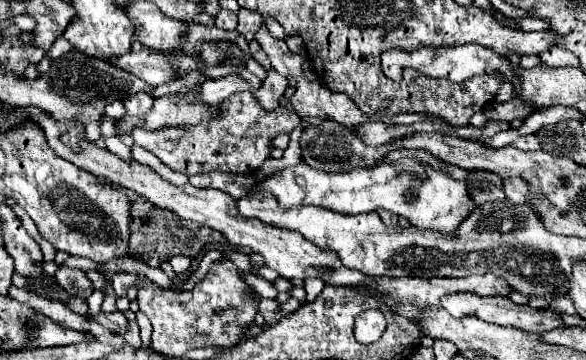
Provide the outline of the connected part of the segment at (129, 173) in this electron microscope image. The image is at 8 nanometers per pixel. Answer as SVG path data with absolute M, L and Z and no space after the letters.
M26 107L24 109L24 117L30 117L34 123L38 123L44 131L46 131L46 138L48 145L54 152L68 161L72 161L74 165L90 171L92 175L100 177L100 179L108 179L110 183L118 185L118 187L124 187L124 189L130 189L134 191L136 195L142 195L146 197L148 201L152 201L156 207L160 209L168 209L168 211L174 211L178 217L182 219L190 219L190 221L196 221L196 223L204 223L216 231L220 231L230 243L236 243L240 247L248 247L252 249L254 253L260 253L266 261L266 265L274 271L278 271L282 277L288 277L288 279L306 279L310 275L316 275L314 267L328 267L332 271L332 275L328 277L328 283L330 285L364 285L370 277L366 275L360 275L360 271L356 269L348 269L340 263L340 259L336 257L336 253L332 251L322 251L318 249L314 243L310 243L304 235L296 233L296 231L286 231L286 229L276 229L272 225L266 225L258 219L246 219L242 215L238 215L236 211L236 205L234 205L234 199L218 189L198 189L198 187L192 187L190 183L188 185L182 185L182 187L176 187L176 185L170 185L168 181L164 181L158 173L154 173L150 167L146 165L140 165L136 161L122 161L120 157L116 157L114 153L98 147L96 143L88 143L84 141L82 143L82 151L80 153L72 153L72 149L61 141L62 134L67 133L70 130L70 126L60 121L54 120L48 113L44 113L42 109L38 107Z

